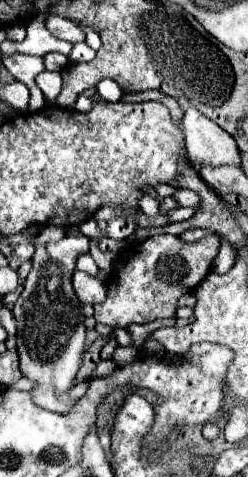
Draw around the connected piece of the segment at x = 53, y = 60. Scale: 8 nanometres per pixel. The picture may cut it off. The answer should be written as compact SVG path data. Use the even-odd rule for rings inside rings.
M46 53L44 55L44 67L48 71L60 71L68 65L68 57L62 53Z

